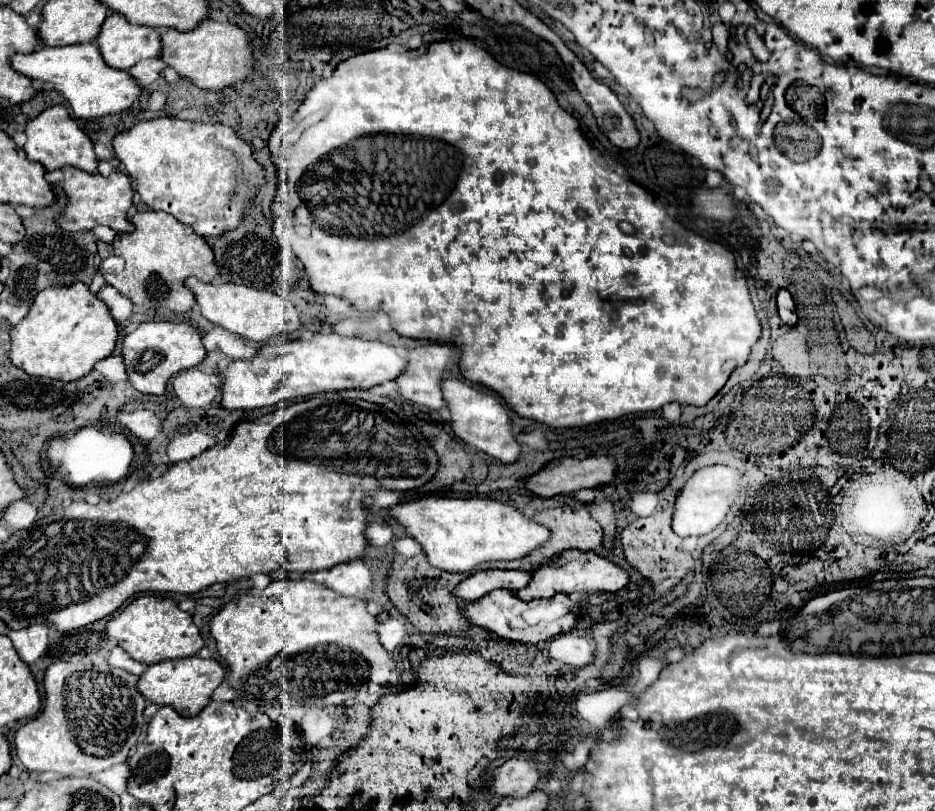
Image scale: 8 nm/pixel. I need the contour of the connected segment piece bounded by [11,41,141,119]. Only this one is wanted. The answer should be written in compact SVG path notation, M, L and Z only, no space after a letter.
M93 41L63 47L39 47L27 55L15 53L11 57L11 65L29 79L51 83L67 99L79 119L93 119L125 111L133 105L135 97L141 95L141 87L135 83L135 79L125 71L109 67Z

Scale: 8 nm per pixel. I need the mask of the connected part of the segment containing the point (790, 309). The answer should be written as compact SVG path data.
M787 289L777 291L777 309L779 309L779 317L781 317L783 323L787 323L787 325L797 323L795 303L793 303L793 297L791 297L791 293Z

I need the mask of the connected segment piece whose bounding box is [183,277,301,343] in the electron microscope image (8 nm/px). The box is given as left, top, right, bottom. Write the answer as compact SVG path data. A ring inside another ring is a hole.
M187 277L183 283L185 283L185 287L189 287L193 291L197 305L205 319L209 319L211 323L215 323L243 339L249 339L255 343L265 343L277 335L293 333L301 327L299 313L293 307L293 303L281 299L273 291L257 291L253 287L235 285L235 283L219 283L219 285L203 283L195 277Z

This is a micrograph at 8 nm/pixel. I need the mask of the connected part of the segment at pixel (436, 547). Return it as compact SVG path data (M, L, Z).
M423 497L399 503L387 509L387 515L403 525L407 535L423 547L429 565L449 573L465 573L489 561L521 559L549 539L549 529L527 519L515 507L493 499Z

